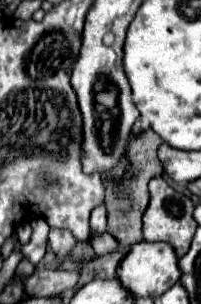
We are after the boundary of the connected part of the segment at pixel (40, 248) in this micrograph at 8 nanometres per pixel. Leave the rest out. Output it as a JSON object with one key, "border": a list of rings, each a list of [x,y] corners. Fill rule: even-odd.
{"border":[[[38,218],[38,220],[32,220],[32,238],[30,238],[30,242],[28,244],[24,244],[22,248],[20,248],[20,252],[22,252],[22,258],[26,258],[26,260],[30,260],[34,266],[44,258],[44,254],[46,254],[46,246],[48,246],[48,224],[42,220],[42,218]]]}

